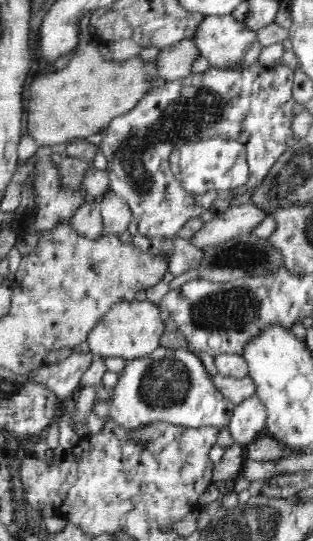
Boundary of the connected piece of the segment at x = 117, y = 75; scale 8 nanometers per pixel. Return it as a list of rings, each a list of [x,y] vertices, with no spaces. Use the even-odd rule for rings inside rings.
[[[79,25],[79,36],[77,36],[77,48],[70,56],[69,64],[62,70],[57,70],[44,76],[38,76],[32,80],[27,90],[27,123],[25,133],[31,134],[35,142],[46,150],[54,144],[66,144],[75,140],[85,139],[87,136],[97,134],[101,128],[106,126],[119,116],[133,110],[139,102],[146,98],[153,90],[153,76],[145,69],[145,60],[139,55],[130,56],[126,59],[105,59],[99,51],[99,43],[95,46],[81,33]]]

